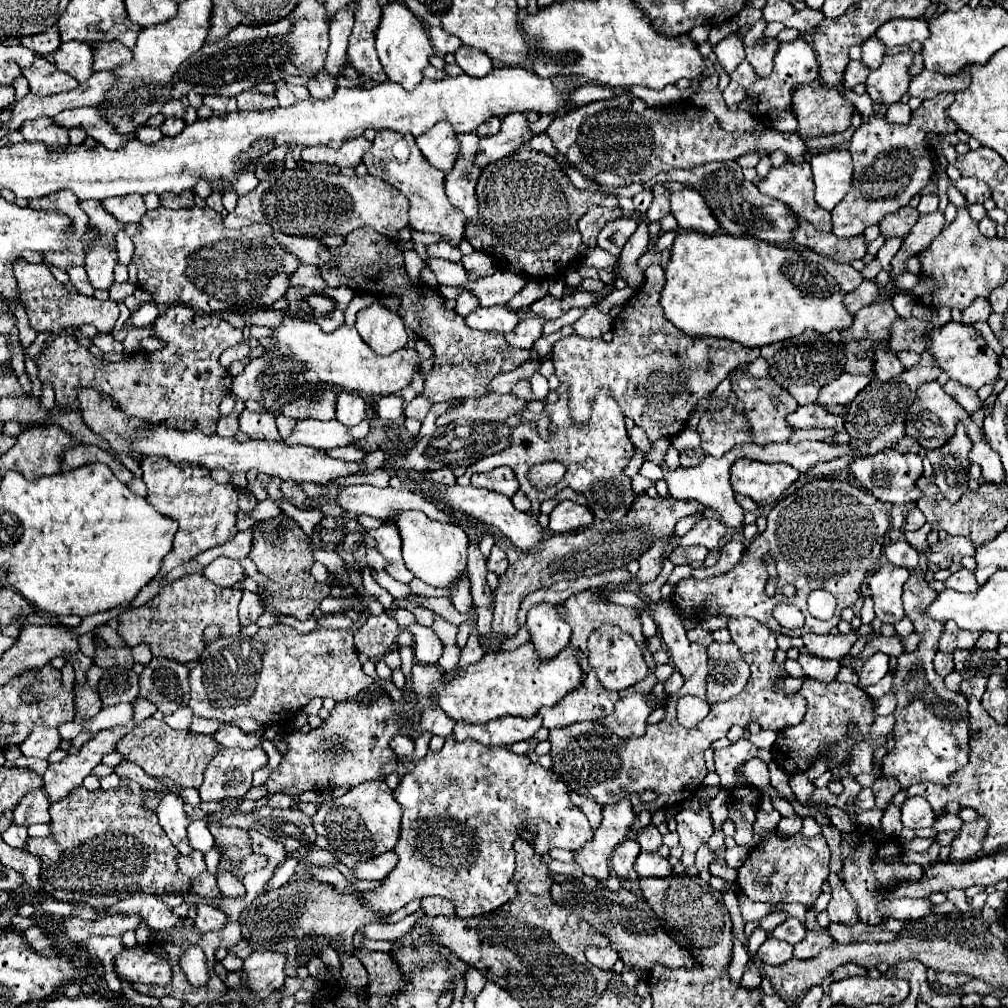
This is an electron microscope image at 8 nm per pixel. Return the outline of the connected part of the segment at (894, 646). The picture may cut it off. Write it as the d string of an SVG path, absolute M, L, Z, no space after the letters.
M880 635L880 637L876 637L876 639L870 639L870 641L866 643L866 647L864 647L856 657L858 657L858 659L868 659L868 657L872 657L872 655L878 653L878 651L880 651L880 653L886 653L888 657L898 657L900 653L904 653L898 635L894 635L894 637L884 637L884 635Z

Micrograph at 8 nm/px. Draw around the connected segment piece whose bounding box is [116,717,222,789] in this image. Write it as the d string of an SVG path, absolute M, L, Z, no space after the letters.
M154 717L146 719L144 723L136 725L124 739L118 741L116 751L136 765L140 765L150 777L168 777L180 787L194 787L198 789L202 783L202 773L206 765L212 761L212 755L216 755L222 749L220 743L212 739L212 735L196 735L190 731L176 731L168 727L164 721L158 721Z

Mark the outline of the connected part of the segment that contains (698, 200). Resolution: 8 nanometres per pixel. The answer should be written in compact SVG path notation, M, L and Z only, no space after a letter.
M682 189L670 195L672 215L676 217L680 229L684 231L700 231L700 233L716 233L718 221L714 219L712 209L702 199L702 195L694 189Z

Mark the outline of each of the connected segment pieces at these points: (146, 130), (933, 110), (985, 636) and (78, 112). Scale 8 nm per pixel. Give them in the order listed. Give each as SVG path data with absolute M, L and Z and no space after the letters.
M148 125L142 127L142 129L138 129L136 135L144 143L158 143L162 139L162 131L160 129L154 129L154 127L148 127Z
M940 93L934 99L925 100L906 125L888 125L882 115L872 115L850 139L850 151L854 159L854 183L852 191L832 209L832 233L836 237L860 235L866 227L876 225L884 215L896 213L900 207L918 195L928 185L934 171L934 152L928 151L926 135L958 131L958 125L946 115L946 109L954 103L954 93Z
M982 633L980 639L974 643L976 649L998 649L998 635L996 633Z
M80 107L80 109L62 111L52 121L66 129L82 127L88 133L88 137L96 139L98 143L102 143L108 149L122 147L128 141L128 137L122 137L108 121L104 121L100 117L100 107Z

